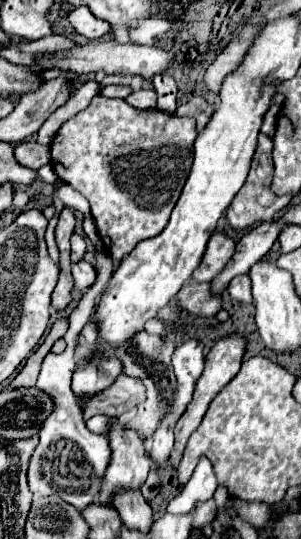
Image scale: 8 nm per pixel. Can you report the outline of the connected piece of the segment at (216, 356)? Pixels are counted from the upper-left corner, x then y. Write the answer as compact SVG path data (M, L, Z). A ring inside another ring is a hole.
M230 334L230 336L222 338L222 340L218 340L218 342L212 346L212 350L208 352L208 356L206 356L206 368L204 368L204 372L202 372L202 376L200 376L200 380L198 380L198 384L196 384L194 398L192 398L192 402L188 404L184 416L178 420L178 424L176 424L176 428L174 428L176 444L174 444L172 452L170 452L170 464L172 464L172 468L176 468L176 466L180 464L184 446L186 446L190 434L192 434L192 432L198 428L198 424L202 422L202 418L204 418L204 414L206 414L208 404L212 402L212 398L214 398L214 396L226 386L226 382L240 370L242 356L244 356L244 352L246 352L246 344L248 344L248 342L246 342L246 338L244 338L242 334Z

